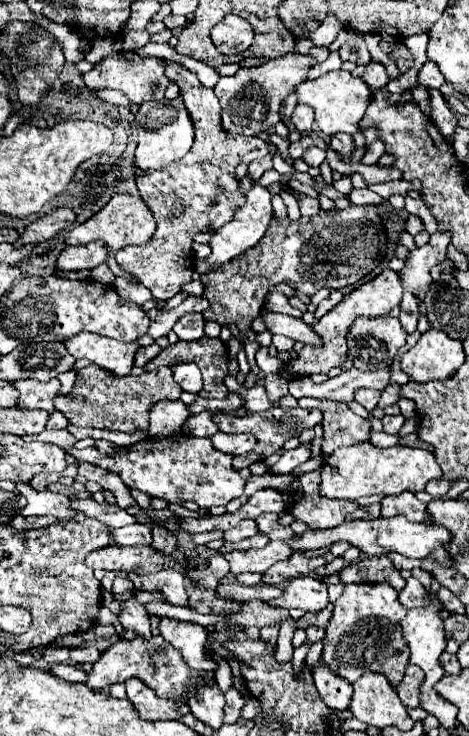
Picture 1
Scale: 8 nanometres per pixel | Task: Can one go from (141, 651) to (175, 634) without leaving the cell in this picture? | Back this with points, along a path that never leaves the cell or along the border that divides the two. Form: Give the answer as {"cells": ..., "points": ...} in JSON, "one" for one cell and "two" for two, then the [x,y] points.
{"cells":"two","points":[[160,634],[168,644],[181,651],[184,662],[190,668],[201,672],[203,675]]}

